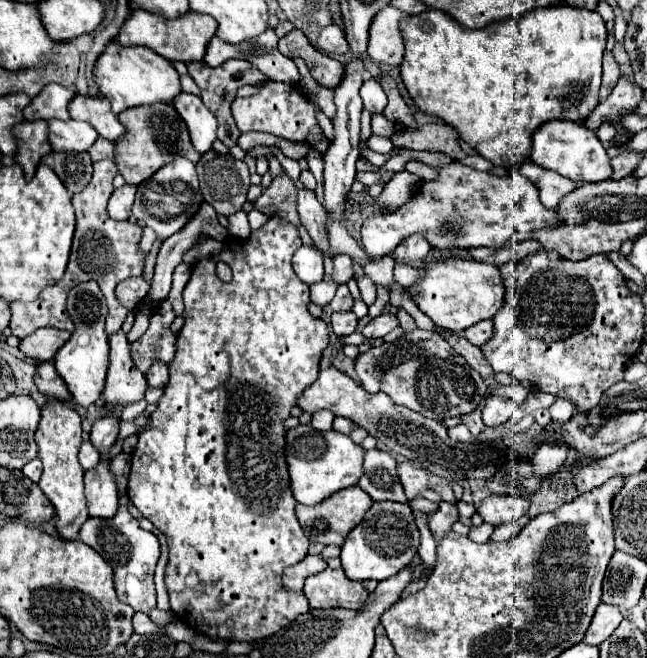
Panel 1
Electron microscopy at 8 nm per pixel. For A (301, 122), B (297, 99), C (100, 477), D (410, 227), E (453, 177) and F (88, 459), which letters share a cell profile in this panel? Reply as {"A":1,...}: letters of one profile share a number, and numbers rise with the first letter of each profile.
{"A":1,"B":1,"C":2,"D":3,"E":3,"F":4}

